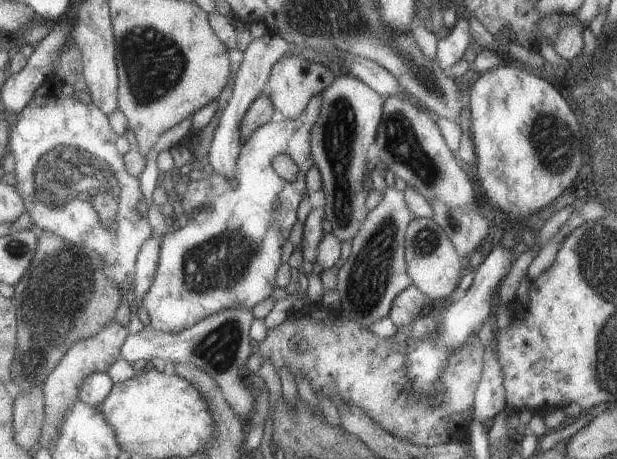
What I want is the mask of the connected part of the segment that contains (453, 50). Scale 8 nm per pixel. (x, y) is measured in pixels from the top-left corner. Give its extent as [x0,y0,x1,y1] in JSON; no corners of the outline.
[435,17,471,70]

